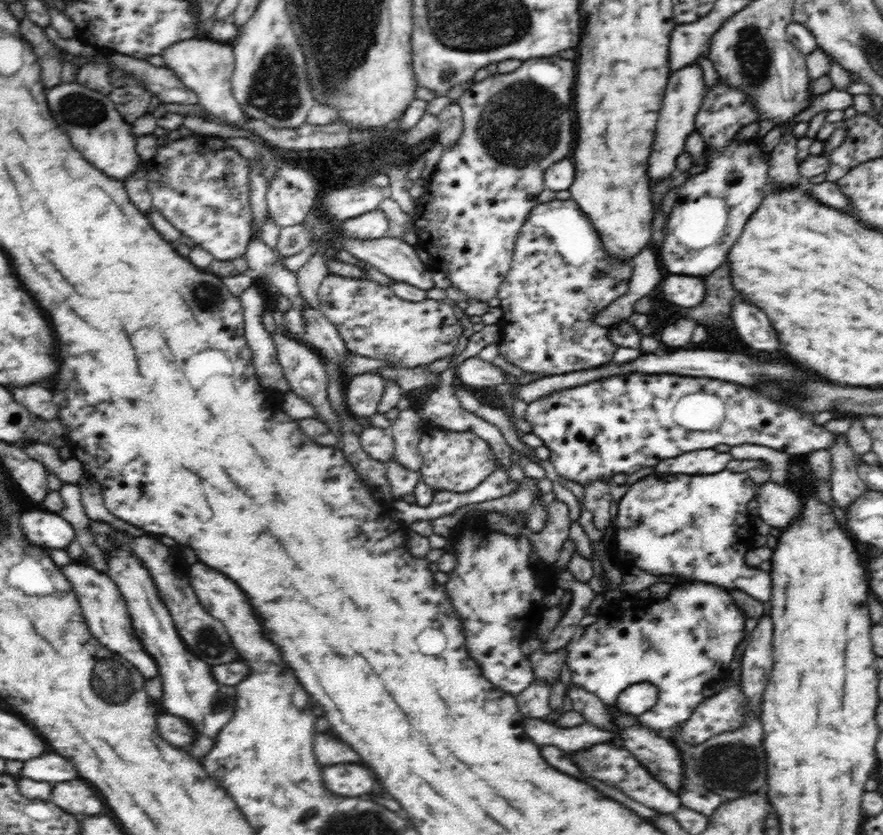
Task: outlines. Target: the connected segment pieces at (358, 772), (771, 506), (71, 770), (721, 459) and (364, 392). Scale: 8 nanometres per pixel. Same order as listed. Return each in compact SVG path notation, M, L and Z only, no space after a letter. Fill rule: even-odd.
M336 764L322 768L326 788L344 796L362 796L372 792L376 778L358 764Z
M773 480L763 483L764 486L756 485L755 499L758 501L756 512L761 519L773 527L775 533L788 526L792 520L796 520L802 514L802 500L798 494L794 494L788 482L778 485Z
M42 754L38 758L26 760L20 776L36 782L64 782L78 778L76 768L58 754Z
M712 449L688 452L676 458L665 459L656 466L658 474L716 474L726 470L732 461L730 454Z
M372 372L349 377L344 390L348 412L359 417L371 417L378 413L385 380L382 375Z

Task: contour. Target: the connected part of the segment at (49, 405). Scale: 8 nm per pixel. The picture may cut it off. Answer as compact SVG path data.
M30 385L24 388L14 388L8 386L14 400L27 408L32 415L39 416L44 419L57 419L59 406L52 401L52 390L44 390L38 386Z

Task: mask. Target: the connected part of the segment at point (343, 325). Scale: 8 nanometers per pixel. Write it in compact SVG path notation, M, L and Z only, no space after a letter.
M338 274L328 275L318 290L319 308L340 334L346 348L358 356L385 360L392 367L414 368L436 362L454 354L458 338L463 334L462 325L454 315L453 305L445 301L418 300L410 302L395 295L390 286L385 286L369 278L348 278Z

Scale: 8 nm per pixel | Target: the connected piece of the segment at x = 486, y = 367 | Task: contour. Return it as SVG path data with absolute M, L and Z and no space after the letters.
M472 356L455 367L457 377L475 393L482 388L496 388L502 382L508 382L506 373L492 363Z

